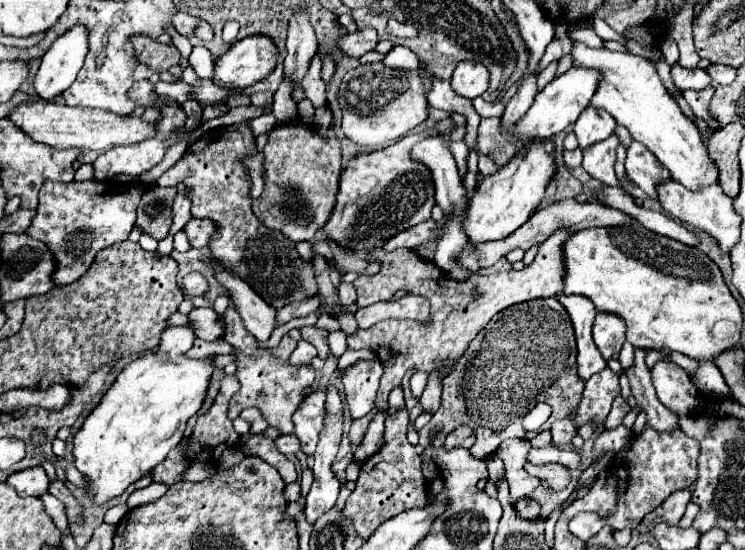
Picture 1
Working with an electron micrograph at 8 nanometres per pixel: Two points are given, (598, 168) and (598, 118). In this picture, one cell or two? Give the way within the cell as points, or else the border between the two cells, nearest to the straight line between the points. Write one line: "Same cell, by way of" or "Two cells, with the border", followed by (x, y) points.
Two cells, with the border (583, 150), (606, 140), (615, 132)

